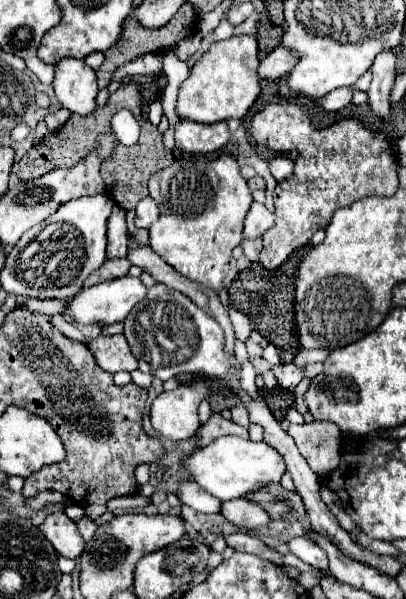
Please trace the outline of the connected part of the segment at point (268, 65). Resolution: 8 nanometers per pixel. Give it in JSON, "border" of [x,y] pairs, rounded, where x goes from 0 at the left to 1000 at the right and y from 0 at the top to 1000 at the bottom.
{"border":[[[687,75],[638,105],[638,112],[633,112],[638,132],[687,135],[697,125],[707,125],[727,112],[727,102],[732,102],[732,92]]]}

